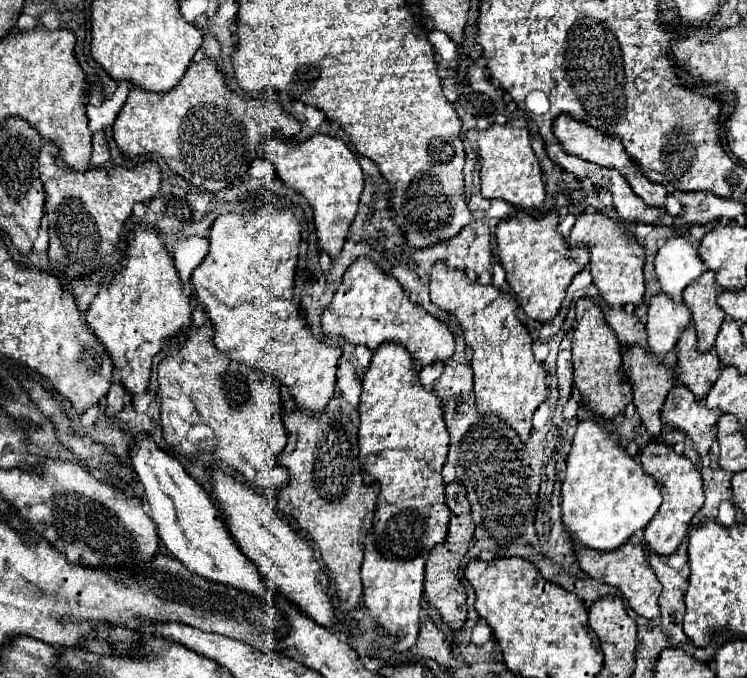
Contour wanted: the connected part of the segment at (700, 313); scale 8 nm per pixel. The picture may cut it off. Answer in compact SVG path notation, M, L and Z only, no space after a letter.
M705 271L683 293L683 303L691 311L693 327L697 331L697 343L699 343L697 349L703 353L713 347L719 327L725 319L715 299L717 299L717 287L713 279L713 271Z

